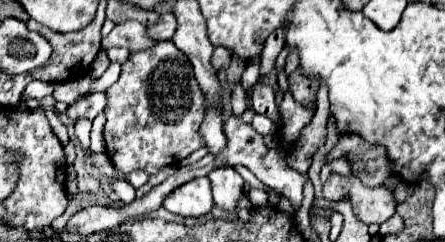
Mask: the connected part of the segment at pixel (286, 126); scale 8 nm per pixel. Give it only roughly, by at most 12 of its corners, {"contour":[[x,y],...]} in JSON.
{"contour":[[285,94],[279,106],[281,138],[295,146],[313,110]]}

